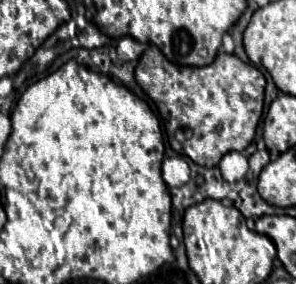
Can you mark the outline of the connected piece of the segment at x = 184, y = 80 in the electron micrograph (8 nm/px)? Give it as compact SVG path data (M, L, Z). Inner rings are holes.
M148 45L138 59L136 81L156 103L170 147L202 167L216 167L222 155L228 151L244 151L254 139L256 125L262 117L266 79L256 67L244 63L236 55L220 51L210 65L182 67L170 63L158 47ZM184 127L192 129L192 137L178 143L174 133Z

